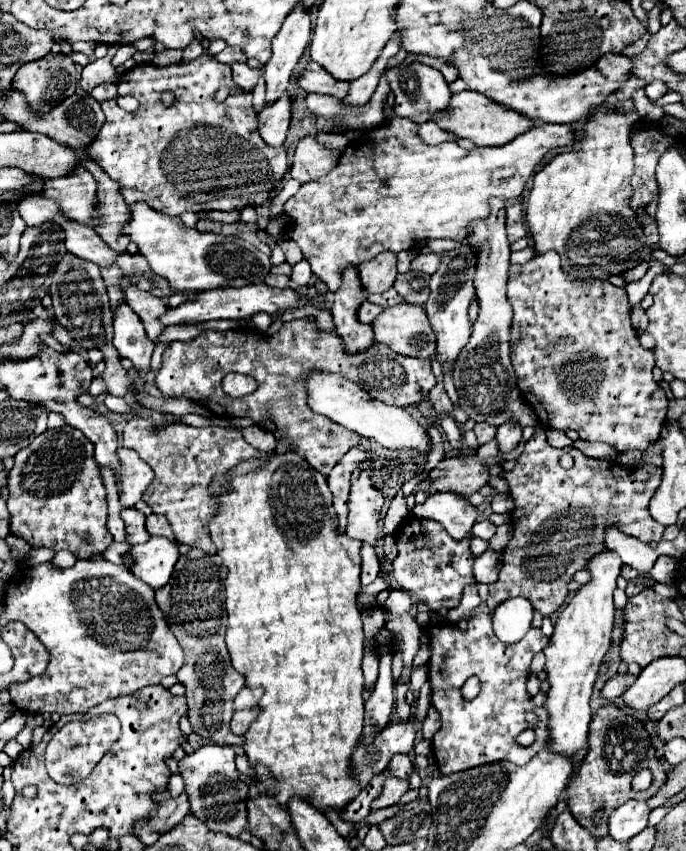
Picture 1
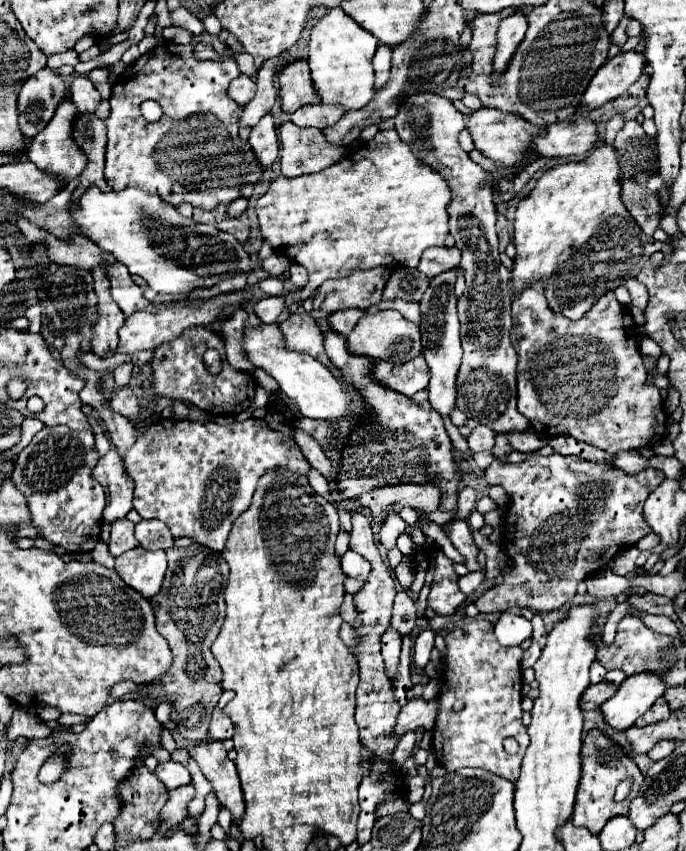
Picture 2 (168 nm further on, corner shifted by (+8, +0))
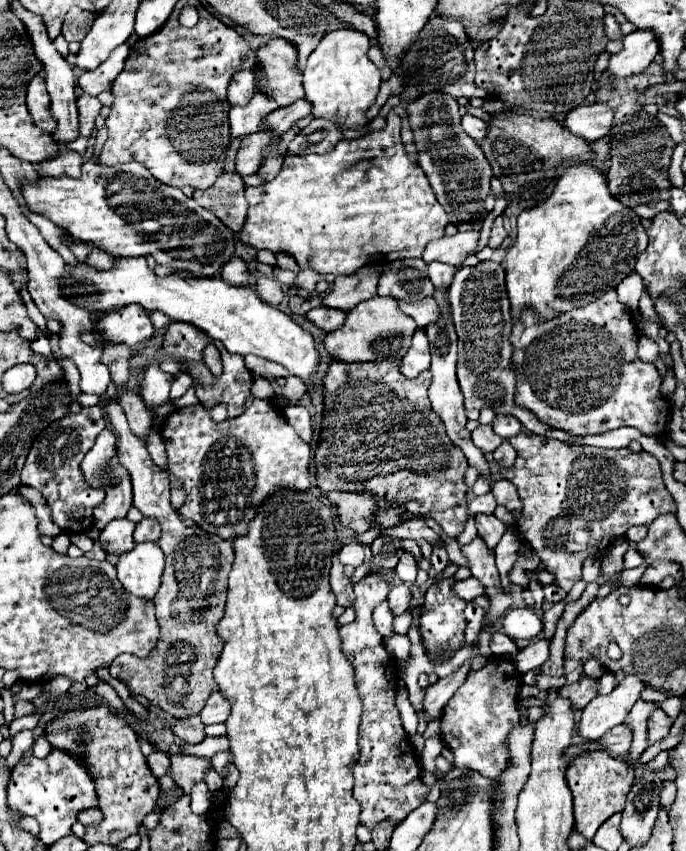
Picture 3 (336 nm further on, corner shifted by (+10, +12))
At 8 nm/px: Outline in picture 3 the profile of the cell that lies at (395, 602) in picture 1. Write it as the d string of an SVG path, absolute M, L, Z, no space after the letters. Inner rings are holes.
M397 582L391 586L387 602L389 602L389 608L393 610L393 614L403 614L403 612L411 610L411 600L413 600L411 590L403 582Z

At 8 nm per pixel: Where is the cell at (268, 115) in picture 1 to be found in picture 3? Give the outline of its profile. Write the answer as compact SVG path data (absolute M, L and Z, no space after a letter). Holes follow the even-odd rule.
M263 128L259 132L253 132L253 134L247 134L243 140L241 140L241 146L239 146L239 152L237 152L237 160L235 160L235 166L237 166L237 174L241 176L247 176L247 174L255 174L267 154L267 150L271 148L275 136L271 130Z

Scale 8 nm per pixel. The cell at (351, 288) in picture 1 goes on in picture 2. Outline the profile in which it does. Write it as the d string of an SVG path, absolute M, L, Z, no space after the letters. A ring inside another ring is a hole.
M327 330L325 352L333 366L339 368L343 380L359 390L367 410L373 414L359 420L343 444L343 458L335 476L343 500L357 498L359 494L381 486L433 482L441 490L439 510L455 510L459 494L457 486L463 474L457 470L453 444L445 432L443 418L429 404L427 390L421 390L415 396L399 396L399 392L391 392L391 388L379 388L379 384L371 380L371 368L375 368L373 360L353 356L345 348L345 338L333 330Z

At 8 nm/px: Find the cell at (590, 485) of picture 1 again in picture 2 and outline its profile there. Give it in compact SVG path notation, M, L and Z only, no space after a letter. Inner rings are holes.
M531 456L521 464L503 464L493 460L485 470L487 484L499 484L511 498L505 512L501 546L513 562L513 570L505 574L503 584L485 592L477 602L479 612L505 612L513 606L529 608L535 612L559 610L577 594L577 584L607 564L627 546L637 544L645 534L651 532L649 524L643 520L643 504L647 496L665 480L665 474L657 468L645 468L637 474L627 474L621 468L605 462L589 462L577 456Z

